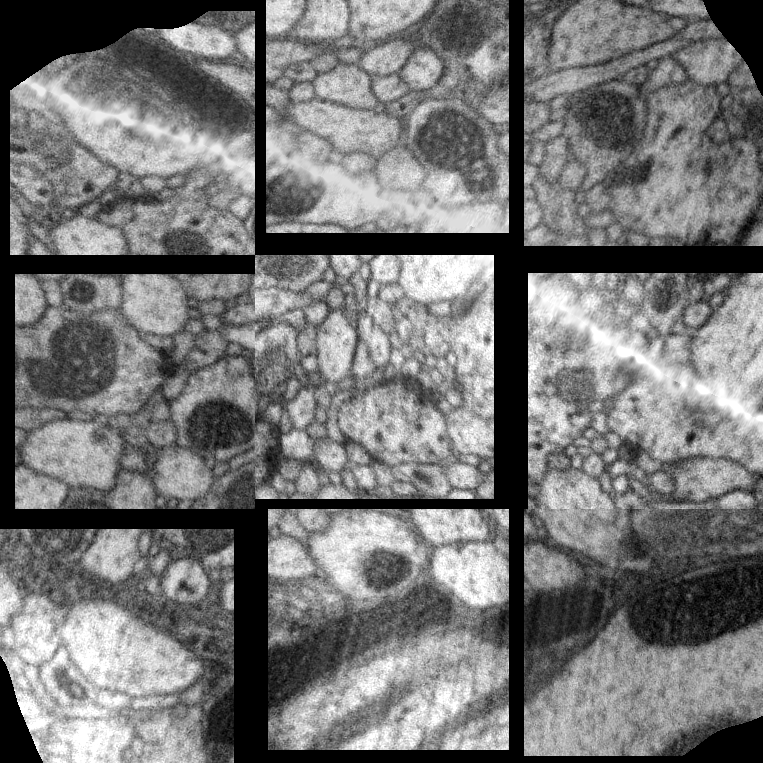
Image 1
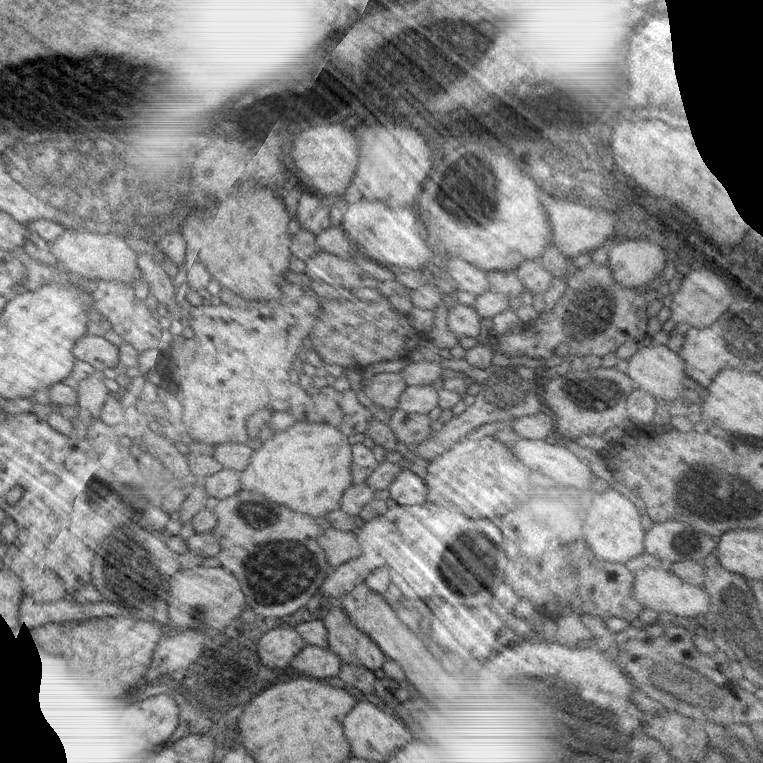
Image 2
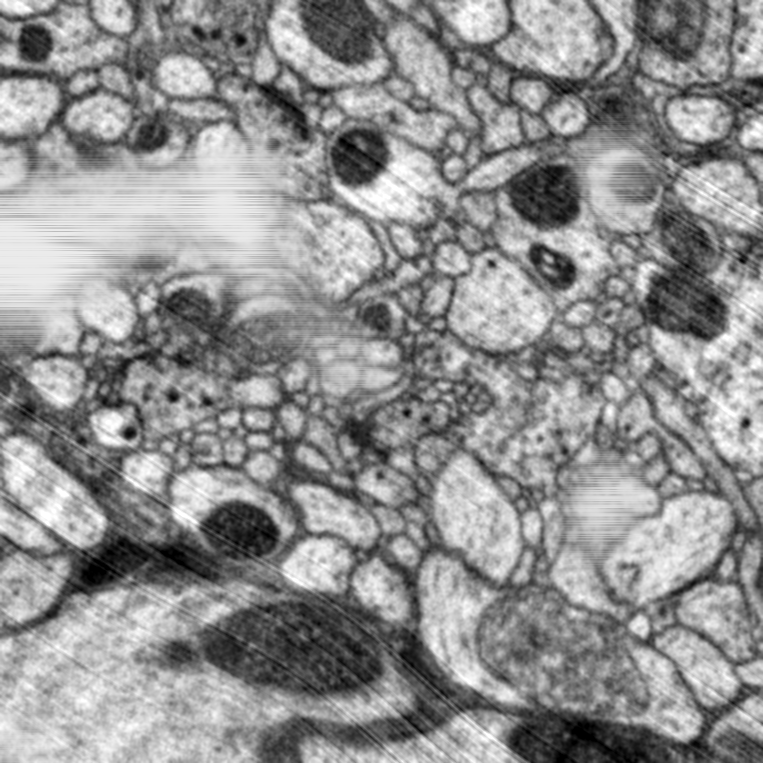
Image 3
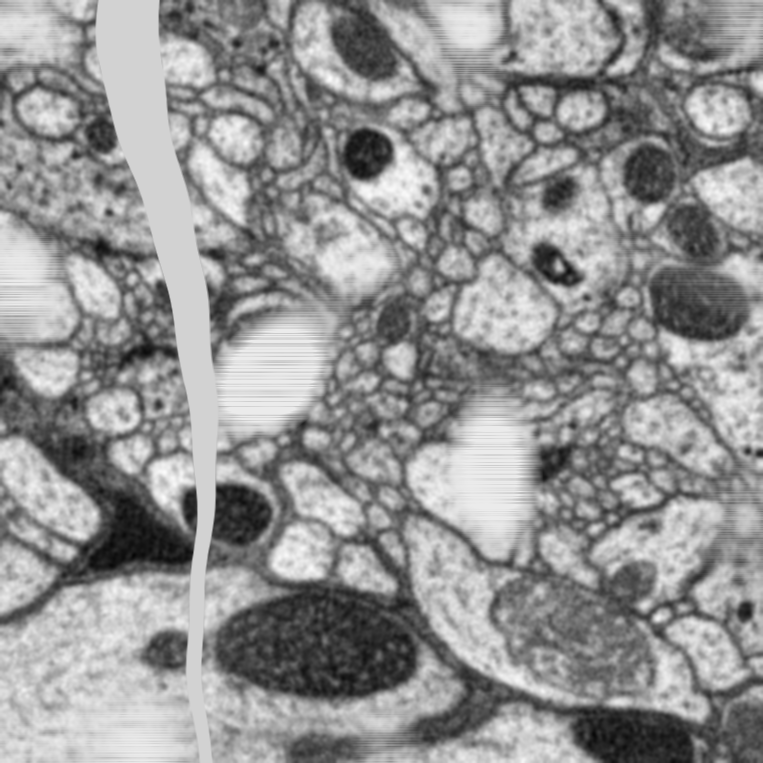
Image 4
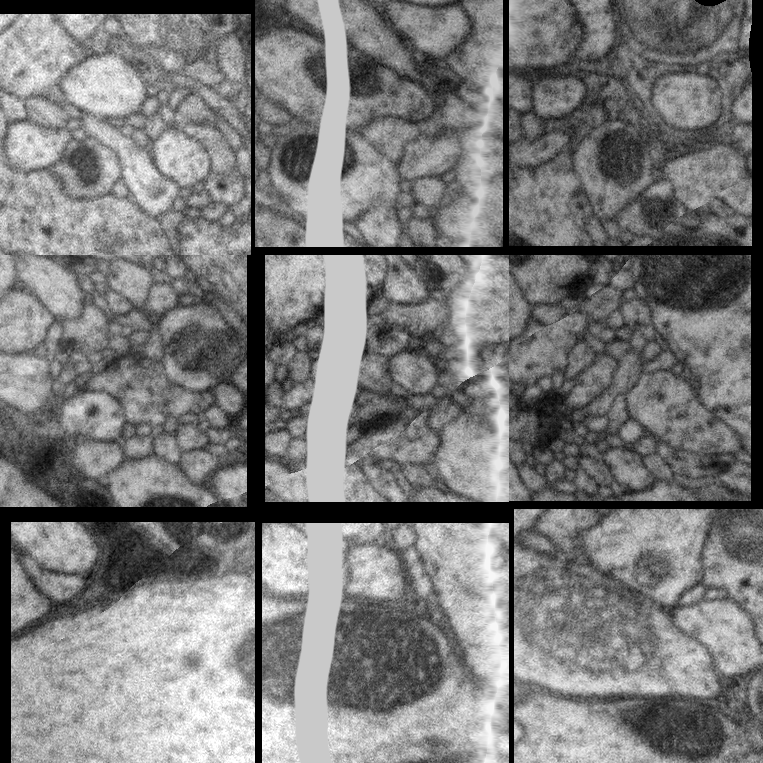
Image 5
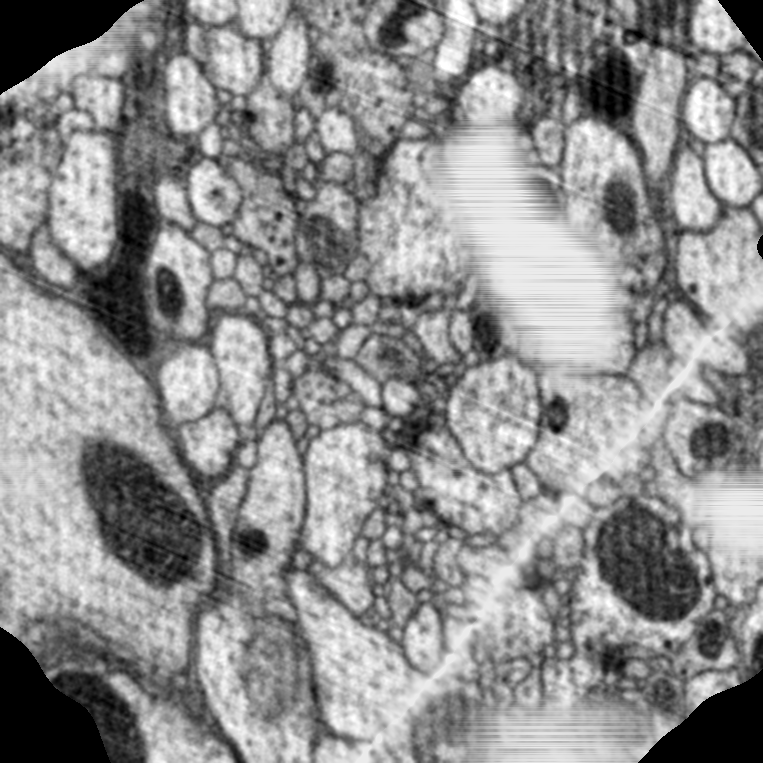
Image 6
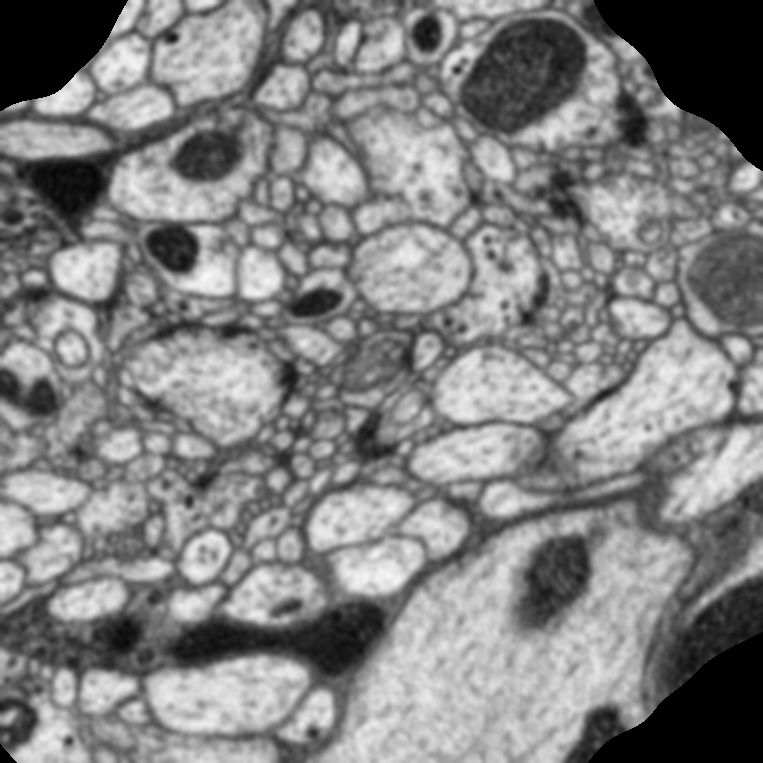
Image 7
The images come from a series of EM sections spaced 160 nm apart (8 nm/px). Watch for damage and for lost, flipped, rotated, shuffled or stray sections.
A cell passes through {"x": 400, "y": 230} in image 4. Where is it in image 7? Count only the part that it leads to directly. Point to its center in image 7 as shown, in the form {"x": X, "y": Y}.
{"x": 261, "y": 275}

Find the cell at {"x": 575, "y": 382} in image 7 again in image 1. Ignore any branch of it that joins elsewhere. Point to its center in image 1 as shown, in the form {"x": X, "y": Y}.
{"x": 697, "y": 480}

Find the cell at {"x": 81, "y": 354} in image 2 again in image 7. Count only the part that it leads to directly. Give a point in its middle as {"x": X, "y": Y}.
{"x": 632, "y": 319}

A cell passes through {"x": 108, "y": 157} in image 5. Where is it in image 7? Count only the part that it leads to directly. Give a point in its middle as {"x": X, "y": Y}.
{"x": 24, "y": 388}

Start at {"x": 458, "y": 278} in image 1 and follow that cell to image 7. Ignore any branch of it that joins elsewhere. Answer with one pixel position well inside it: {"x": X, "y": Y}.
{"x": 419, "y": 270}

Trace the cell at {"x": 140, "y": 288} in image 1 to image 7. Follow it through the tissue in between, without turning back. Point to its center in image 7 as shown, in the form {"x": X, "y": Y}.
{"x": 83, "y": 272}

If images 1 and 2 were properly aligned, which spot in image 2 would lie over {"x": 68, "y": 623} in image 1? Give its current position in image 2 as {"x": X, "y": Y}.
{"x": 747, "y": 238}

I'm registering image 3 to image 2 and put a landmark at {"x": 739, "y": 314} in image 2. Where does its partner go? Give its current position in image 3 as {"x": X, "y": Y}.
{"x": 29, "y": 357}

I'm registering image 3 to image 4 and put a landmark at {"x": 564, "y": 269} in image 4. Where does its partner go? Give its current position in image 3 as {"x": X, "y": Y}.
{"x": 548, "y": 260}

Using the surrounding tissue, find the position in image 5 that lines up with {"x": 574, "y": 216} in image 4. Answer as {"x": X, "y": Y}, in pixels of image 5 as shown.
{"x": 551, "y": 208}

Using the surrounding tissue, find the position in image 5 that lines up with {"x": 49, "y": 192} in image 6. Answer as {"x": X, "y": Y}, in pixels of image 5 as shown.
{"x": 18, "y": 557}

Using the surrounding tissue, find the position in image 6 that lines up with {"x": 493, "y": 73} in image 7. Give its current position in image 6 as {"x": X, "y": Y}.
{"x": 656, "y": 540}

